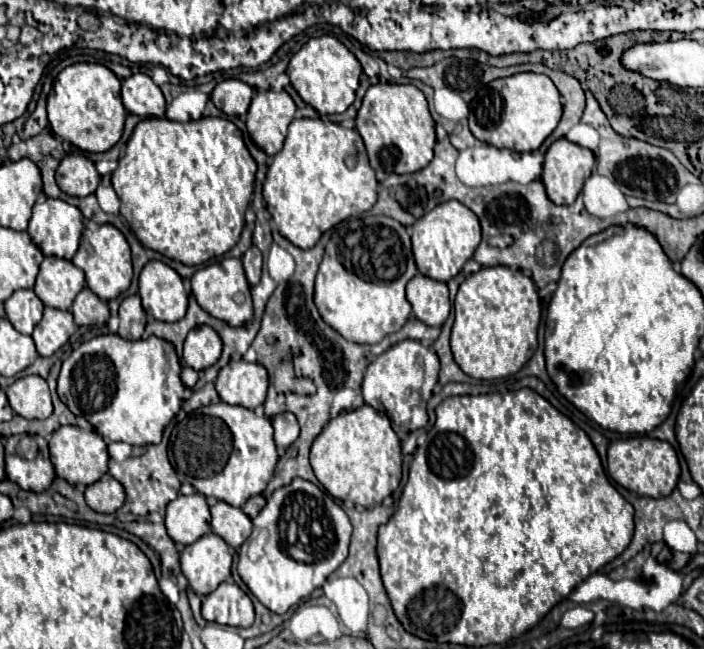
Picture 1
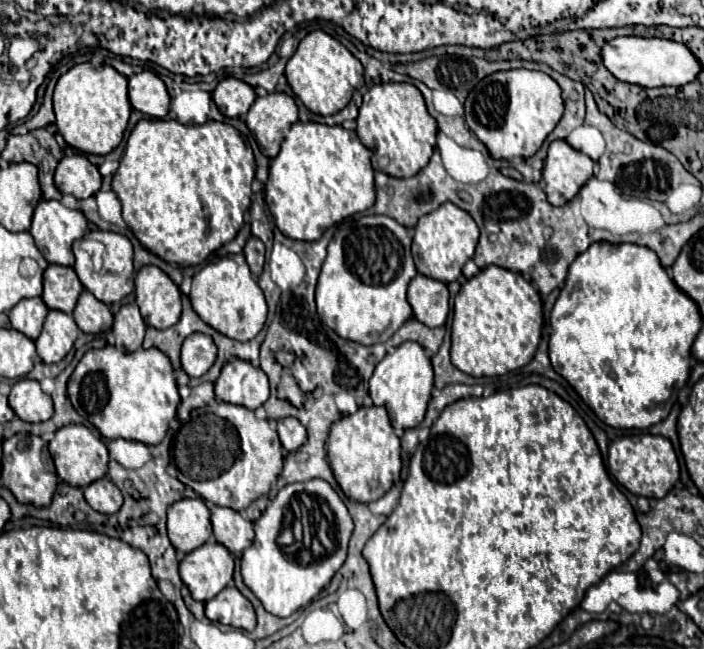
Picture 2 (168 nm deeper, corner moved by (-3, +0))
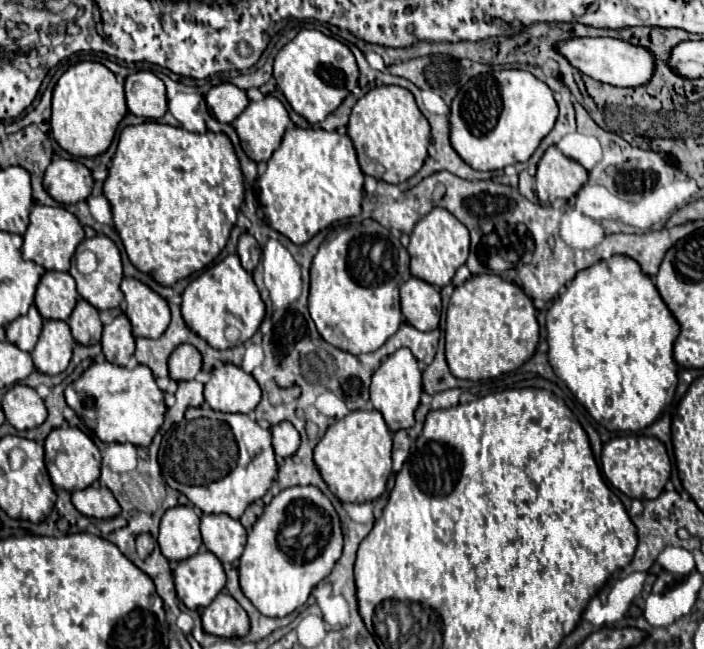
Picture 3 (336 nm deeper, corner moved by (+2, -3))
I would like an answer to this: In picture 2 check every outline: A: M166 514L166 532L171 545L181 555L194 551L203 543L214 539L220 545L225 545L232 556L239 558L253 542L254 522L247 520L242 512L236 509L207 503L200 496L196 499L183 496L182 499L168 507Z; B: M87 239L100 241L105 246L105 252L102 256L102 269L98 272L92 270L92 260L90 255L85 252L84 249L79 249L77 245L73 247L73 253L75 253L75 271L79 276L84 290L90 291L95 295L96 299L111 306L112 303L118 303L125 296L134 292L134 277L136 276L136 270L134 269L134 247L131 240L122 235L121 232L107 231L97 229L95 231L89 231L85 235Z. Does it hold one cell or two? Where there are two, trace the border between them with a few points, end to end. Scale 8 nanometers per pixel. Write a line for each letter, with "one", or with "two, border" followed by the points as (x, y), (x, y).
A: two, border (207, 503), (205, 506), (209, 512), (213, 538)
B: one

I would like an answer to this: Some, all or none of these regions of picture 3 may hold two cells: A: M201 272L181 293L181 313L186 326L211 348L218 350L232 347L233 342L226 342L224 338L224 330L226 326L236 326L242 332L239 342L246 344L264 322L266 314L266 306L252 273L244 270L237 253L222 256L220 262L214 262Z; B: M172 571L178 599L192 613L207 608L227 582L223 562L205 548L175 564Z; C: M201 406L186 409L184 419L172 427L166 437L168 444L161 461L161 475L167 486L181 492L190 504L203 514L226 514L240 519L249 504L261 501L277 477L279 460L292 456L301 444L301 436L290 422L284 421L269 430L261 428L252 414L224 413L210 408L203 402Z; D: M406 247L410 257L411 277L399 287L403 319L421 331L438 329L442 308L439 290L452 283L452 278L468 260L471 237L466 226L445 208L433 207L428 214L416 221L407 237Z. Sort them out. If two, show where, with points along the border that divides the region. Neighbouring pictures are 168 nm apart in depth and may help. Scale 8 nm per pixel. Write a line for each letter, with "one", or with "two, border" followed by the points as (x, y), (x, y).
A: one
B: one
C: two, border (270, 429), (271, 447), (278, 460)
D: two, border (411, 276), (419, 277), (439, 289)

